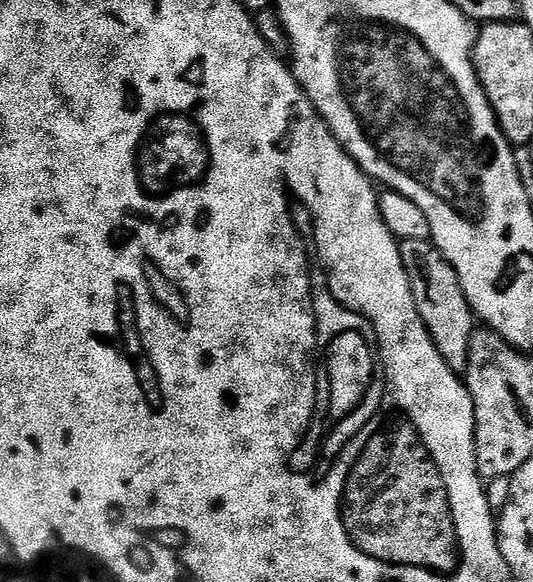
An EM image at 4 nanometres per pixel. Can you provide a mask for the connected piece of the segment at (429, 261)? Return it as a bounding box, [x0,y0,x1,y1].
[399,239,477,372]

